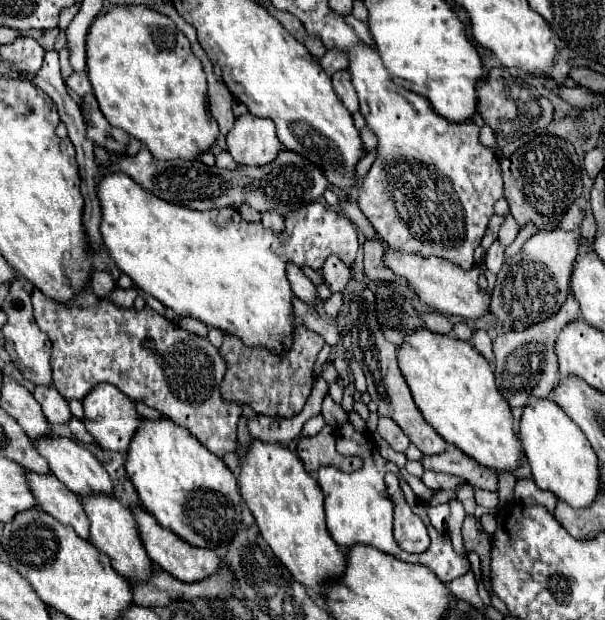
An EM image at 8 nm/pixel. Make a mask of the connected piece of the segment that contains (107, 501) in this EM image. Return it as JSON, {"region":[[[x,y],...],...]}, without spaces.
{"region":[[[90,494],[90,496],[84,496],[80,500],[82,500],[84,510],[86,510],[86,514],[88,514],[90,522],[92,522],[90,524],[90,534],[92,534],[90,542],[98,550],[102,550],[104,554],[110,556],[110,562],[112,562],[114,570],[118,574],[122,574],[124,578],[136,578],[138,582],[148,580],[152,576],[152,572],[154,572],[154,564],[146,554],[146,548],[142,544],[140,532],[138,532],[136,518],[130,512],[130,508],[124,506],[120,500],[104,496],[104,494]]]}

